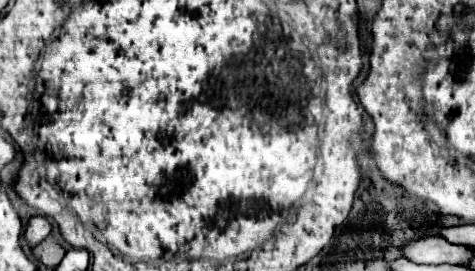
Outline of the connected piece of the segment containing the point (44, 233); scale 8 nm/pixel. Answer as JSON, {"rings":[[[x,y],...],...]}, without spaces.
{"rings":[[[32,217],[32,219],[28,221],[28,227],[26,227],[24,237],[26,237],[26,241],[34,247],[34,245],[38,245],[42,239],[46,239],[46,237],[50,235],[50,231],[52,231],[52,225],[48,223],[46,217]]]}

